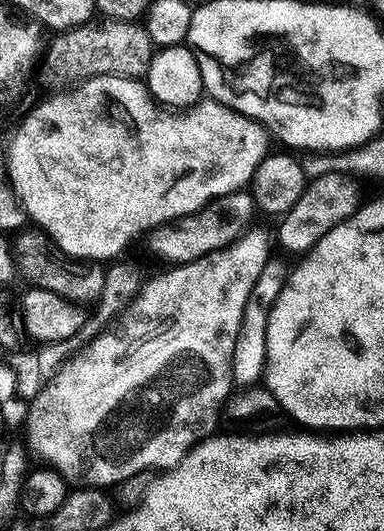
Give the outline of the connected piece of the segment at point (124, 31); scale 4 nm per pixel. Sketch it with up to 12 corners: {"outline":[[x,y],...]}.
{"outline":[[91,20],[59,33],[58,78],[141,79],[156,47],[145,25]]}

